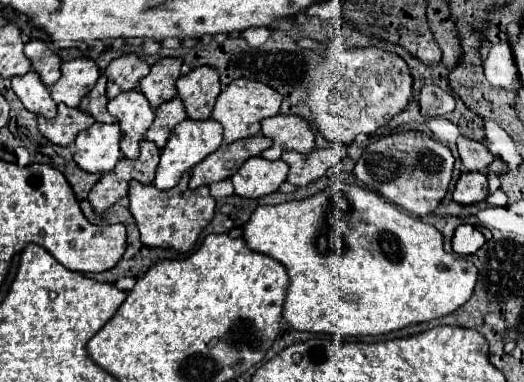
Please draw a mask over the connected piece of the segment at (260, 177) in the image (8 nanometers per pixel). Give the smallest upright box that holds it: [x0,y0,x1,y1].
[233,156,289,198]

